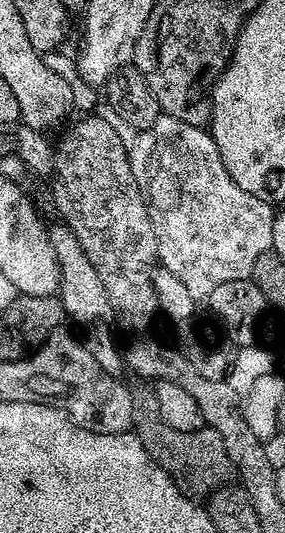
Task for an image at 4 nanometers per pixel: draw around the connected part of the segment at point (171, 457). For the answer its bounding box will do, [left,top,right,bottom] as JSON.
[131,389,235,501]

